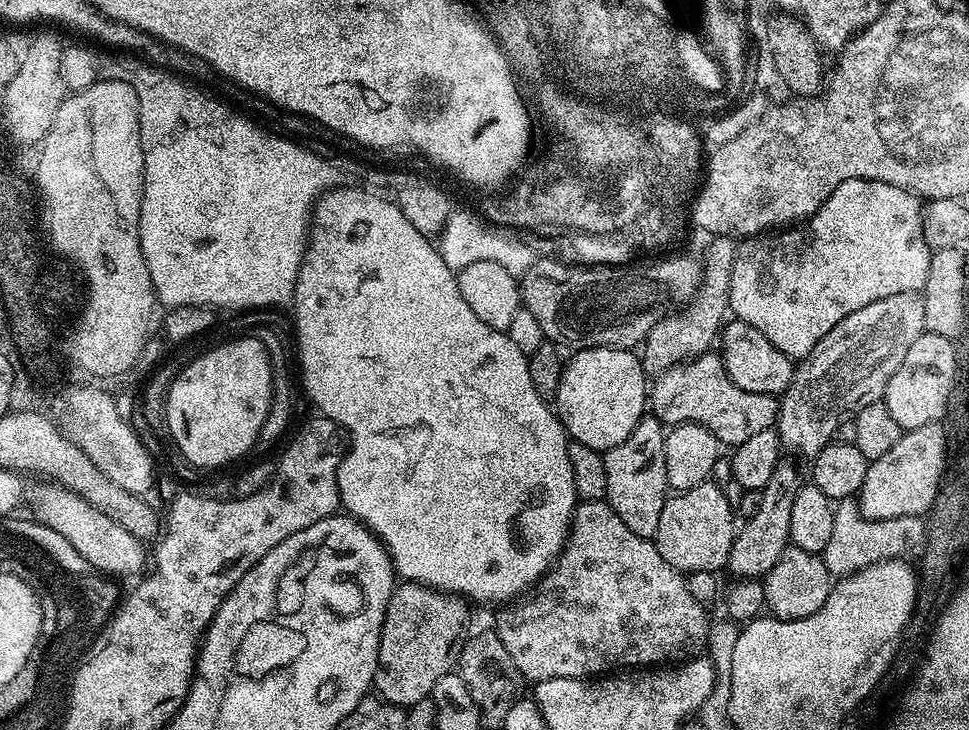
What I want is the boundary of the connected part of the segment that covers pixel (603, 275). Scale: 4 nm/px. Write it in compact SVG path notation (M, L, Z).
M672 256L669 260L656 260L653 264L629 263L627 266L594 264L581 266L554 260L537 259L519 281L523 311L536 319L536 324L545 332L547 339L568 350L581 348L626 348L643 345L652 327L662 319L689 304L700 289L702 264L692 256Z

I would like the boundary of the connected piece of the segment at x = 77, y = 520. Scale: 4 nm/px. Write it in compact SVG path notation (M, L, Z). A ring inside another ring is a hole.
M48 486L40 492L40 497L36 500L35 519L41 524L49 527L50 530L57 531L90 562L91 566L97 568L101 574L111 574L113 577L128 576L131 572L143 573L144 568L144 548L145 545L137 536L130 534L118 522L106 518L92 504L88 504L78 494L74 494L68 488L59 486Z

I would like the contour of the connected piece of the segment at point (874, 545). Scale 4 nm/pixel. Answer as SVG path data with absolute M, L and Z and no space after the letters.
M855 499L841 500L834 508L834 534L830 534L830 542L826 542L822 553L824 565L833 577L843 578L883 560L907 557L907 552L925 543L925 527L925 521L919 516L868 520L861 514L860 505Z

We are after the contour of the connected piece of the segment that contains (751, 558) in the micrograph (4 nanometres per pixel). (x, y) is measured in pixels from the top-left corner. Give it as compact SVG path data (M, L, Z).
M781 462L770 474L770 482L759 491L758 510L747 517L739 525L733 538L727 571L732 571L736 578L763 578L769 570L780 561L782 554L790 547L790 513L794 506L794 498L798 498L798 490L802 486L800 472L794 465Z

